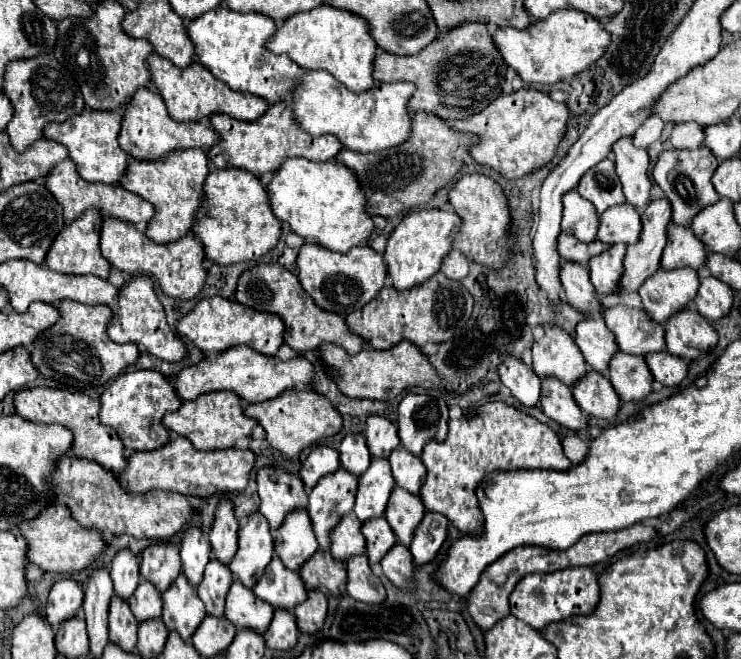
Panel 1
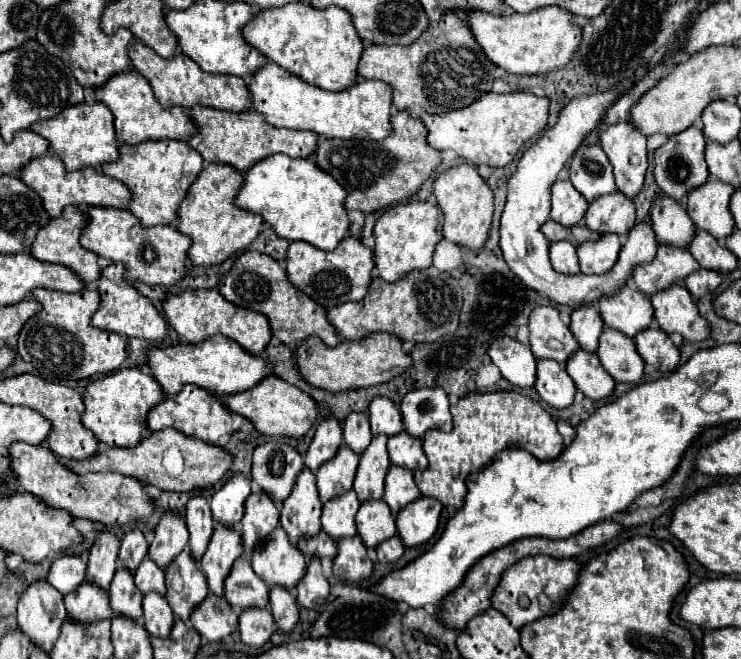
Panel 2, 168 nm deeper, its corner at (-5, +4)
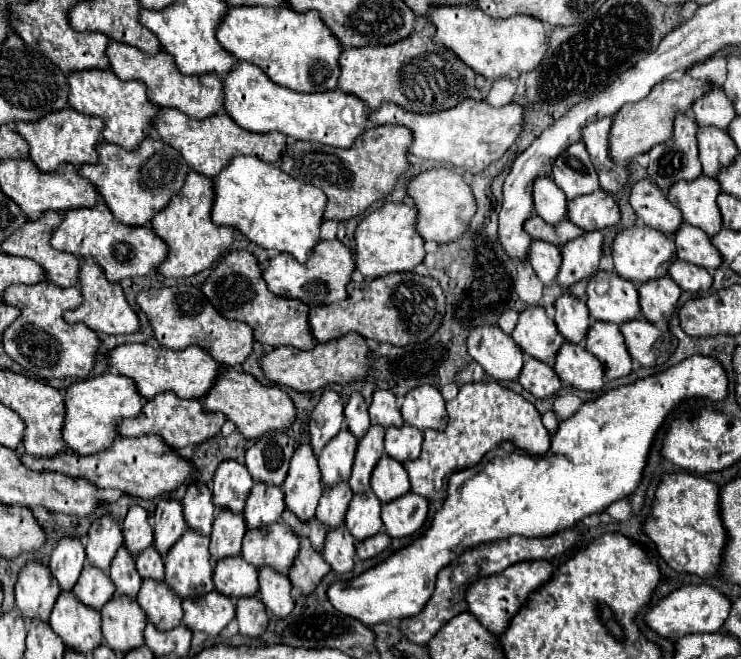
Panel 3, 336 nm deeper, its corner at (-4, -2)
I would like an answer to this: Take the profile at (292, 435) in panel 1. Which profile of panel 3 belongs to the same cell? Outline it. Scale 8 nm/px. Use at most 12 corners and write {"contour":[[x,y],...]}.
{"contour":[[222,370],[202,398],[244,438],[286,432],[296,406],[278,386]]}

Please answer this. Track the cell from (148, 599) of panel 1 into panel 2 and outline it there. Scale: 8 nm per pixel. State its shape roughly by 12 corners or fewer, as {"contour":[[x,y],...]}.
{"contour":[[147,556],[135,570],[143,594],[165,594],[165,572]]}

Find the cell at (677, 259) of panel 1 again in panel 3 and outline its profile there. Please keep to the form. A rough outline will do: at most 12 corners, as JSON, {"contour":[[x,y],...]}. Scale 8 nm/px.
{"contour":[[656,184],[632,186],[636,216],[666,236],[674,236],[682,214]]}

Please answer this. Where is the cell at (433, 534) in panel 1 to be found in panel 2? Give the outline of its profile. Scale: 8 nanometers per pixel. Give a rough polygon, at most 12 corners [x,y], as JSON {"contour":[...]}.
{"contour":[[427,496],[399,510],[403,544],[425,544],[439,526],[441,502]]}

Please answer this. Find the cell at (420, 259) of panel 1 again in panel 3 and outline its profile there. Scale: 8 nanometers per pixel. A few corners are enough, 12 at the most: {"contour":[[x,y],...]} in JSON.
{"contour":[[388,202],[356,228],[366,278],[414,270],[426,250],[418,210]]}

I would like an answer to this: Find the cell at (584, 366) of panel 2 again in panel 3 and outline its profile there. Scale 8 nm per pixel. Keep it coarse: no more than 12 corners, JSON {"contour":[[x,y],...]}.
{"contour":[[566,342],[554,360],[558,378],[600,392],[604,368],[584,346]]}

